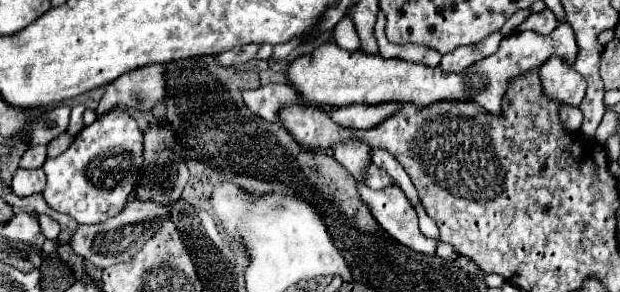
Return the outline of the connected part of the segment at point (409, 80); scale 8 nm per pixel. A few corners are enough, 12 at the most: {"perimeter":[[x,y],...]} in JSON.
{"perimeter":[[574,30],[514,32],[496,54],[440,66],[322,44],[288,66],[308,102],[478,102],[502,114],[514,78],[574,64]]}

